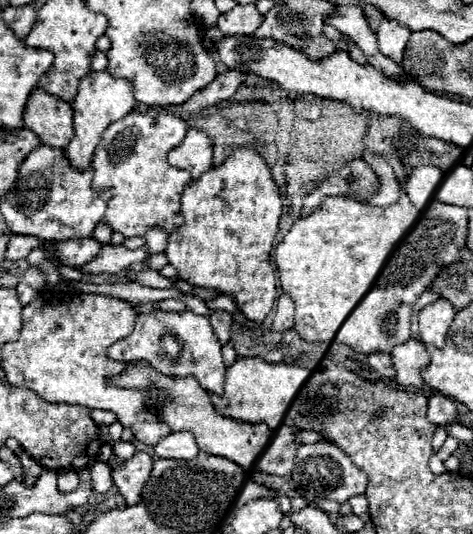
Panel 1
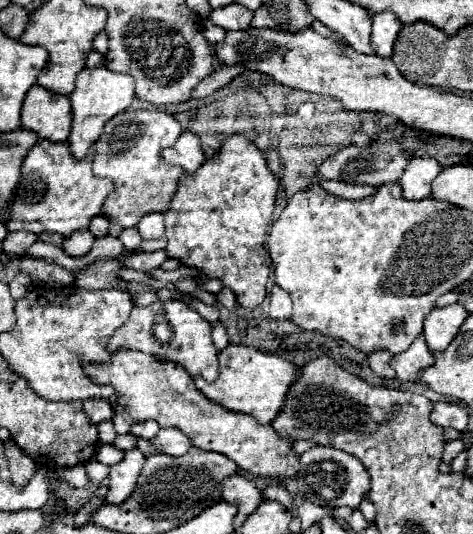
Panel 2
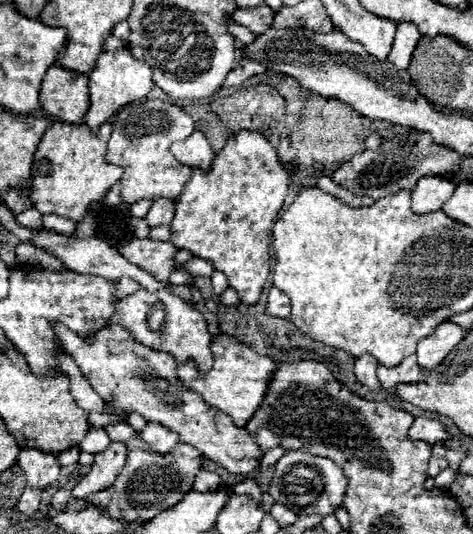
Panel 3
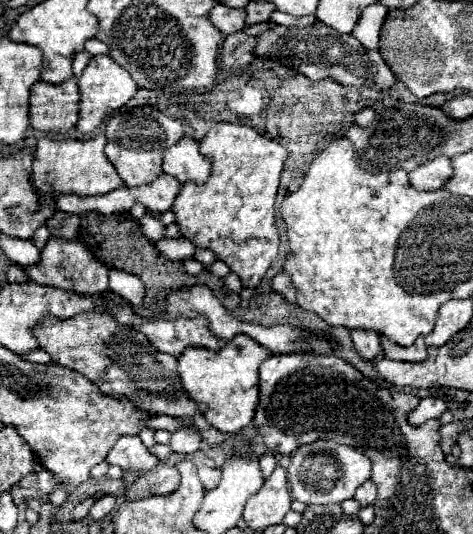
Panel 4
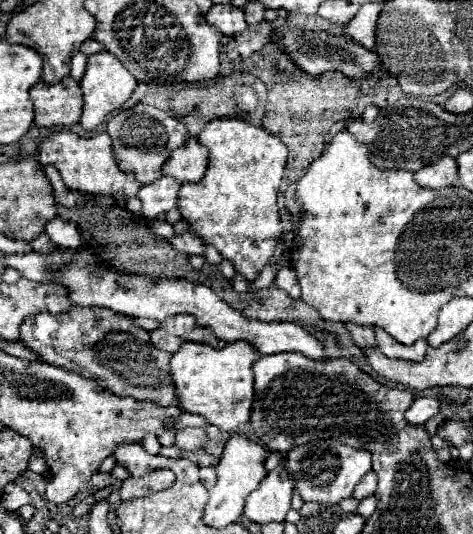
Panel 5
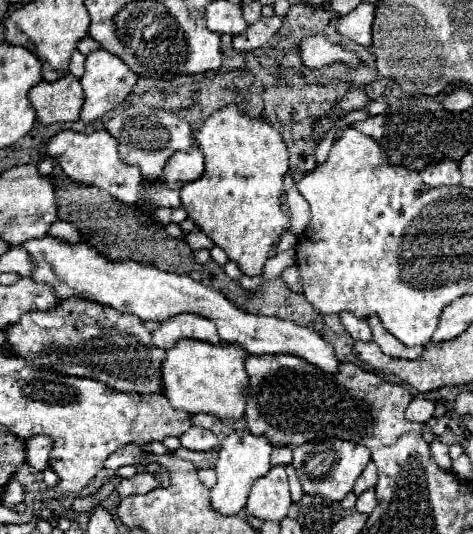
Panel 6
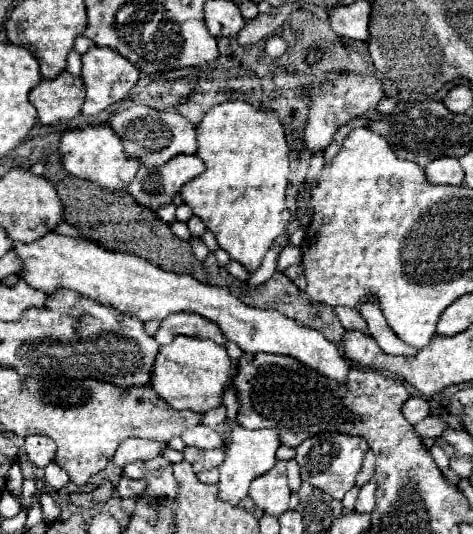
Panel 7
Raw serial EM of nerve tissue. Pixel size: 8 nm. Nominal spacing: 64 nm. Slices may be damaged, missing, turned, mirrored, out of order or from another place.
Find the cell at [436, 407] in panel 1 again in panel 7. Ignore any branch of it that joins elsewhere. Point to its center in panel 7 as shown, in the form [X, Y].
[417, 409]

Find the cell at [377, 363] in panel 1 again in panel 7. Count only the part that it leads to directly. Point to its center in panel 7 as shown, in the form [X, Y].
[351, 320]

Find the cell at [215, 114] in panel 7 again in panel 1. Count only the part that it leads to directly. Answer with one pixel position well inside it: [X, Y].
[231, 214]

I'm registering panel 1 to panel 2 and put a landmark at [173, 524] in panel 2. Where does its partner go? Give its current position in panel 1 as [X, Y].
[183, 532]

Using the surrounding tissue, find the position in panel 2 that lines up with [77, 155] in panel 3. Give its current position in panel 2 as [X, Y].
[67, 171]

